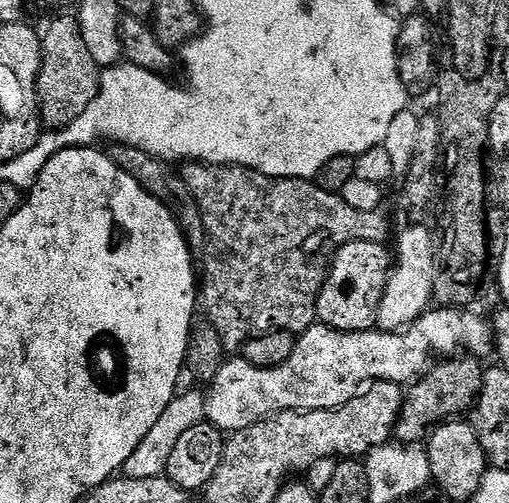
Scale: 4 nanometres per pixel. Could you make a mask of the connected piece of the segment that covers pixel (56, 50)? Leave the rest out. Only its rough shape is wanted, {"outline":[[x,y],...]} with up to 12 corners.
{"outline":[[74,16],[41,37],[37,96],[58,131],[99,94],[101,67]]}

